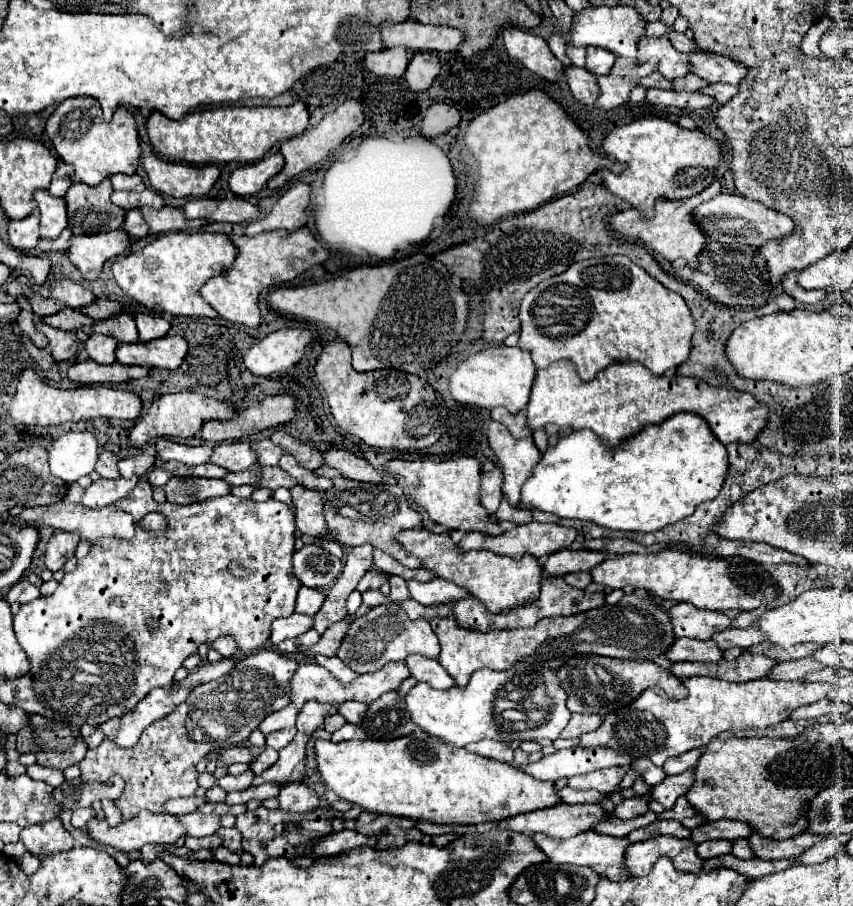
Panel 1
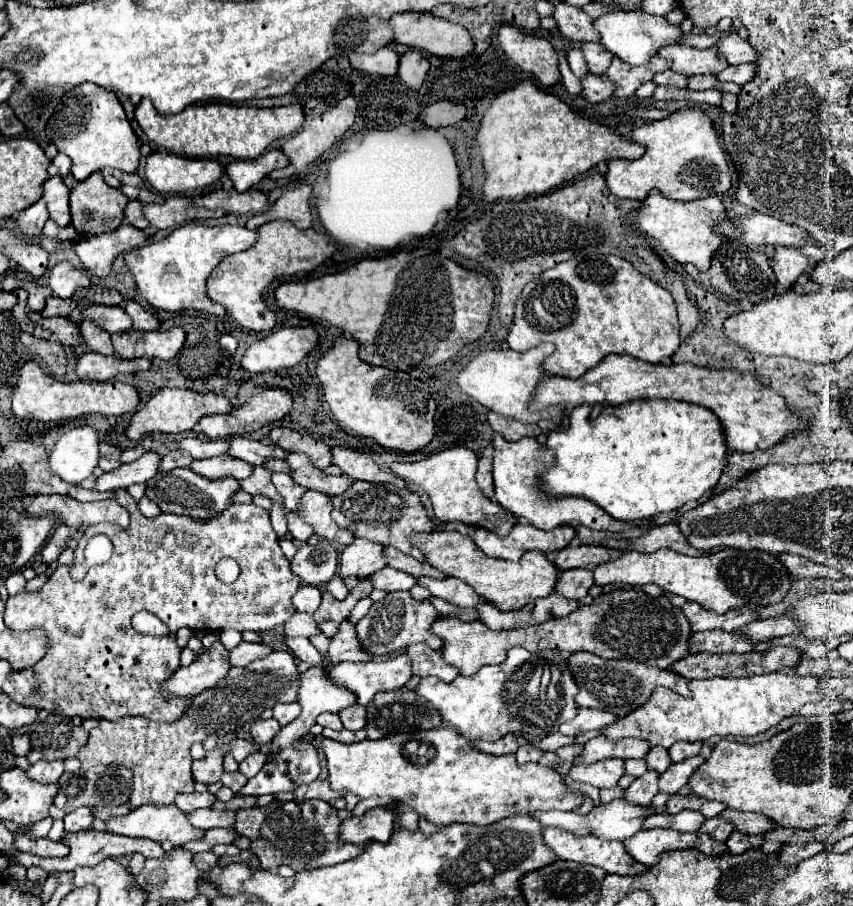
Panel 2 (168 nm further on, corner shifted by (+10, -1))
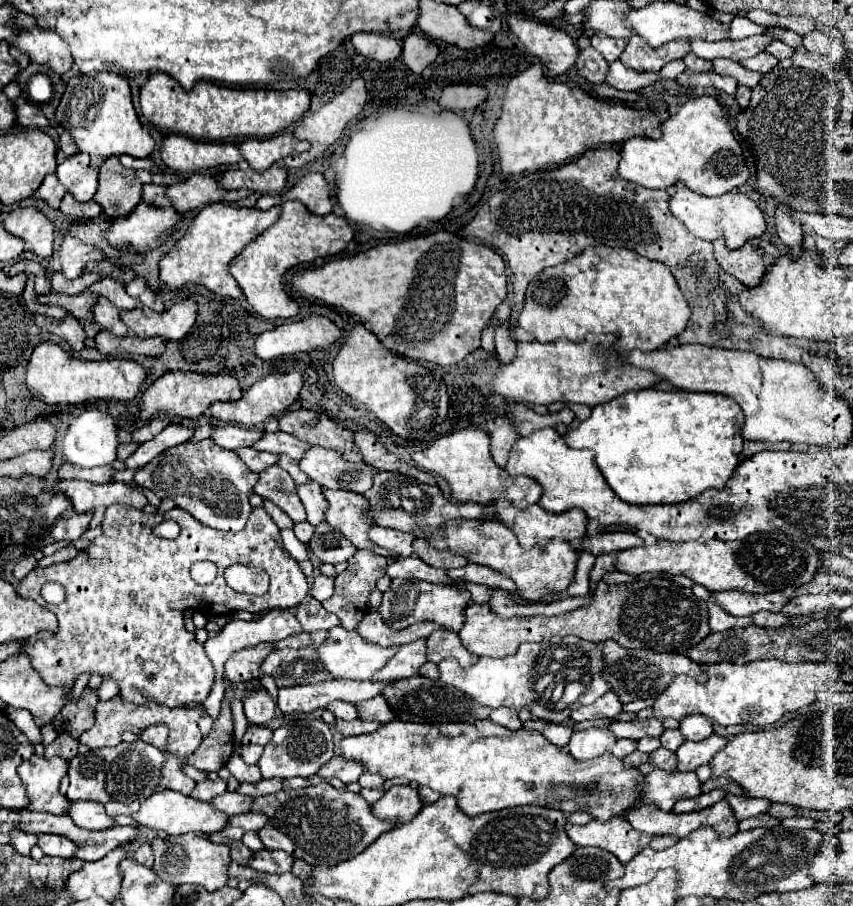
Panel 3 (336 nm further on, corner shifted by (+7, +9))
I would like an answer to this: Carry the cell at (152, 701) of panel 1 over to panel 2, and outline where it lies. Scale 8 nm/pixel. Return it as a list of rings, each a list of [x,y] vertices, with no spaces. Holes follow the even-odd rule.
[[[214,643],[210,651],[200,655],[200,659],[188,667],[180,667],[166,683],[162,683],[162,697],[166,701],[172,697],[194,697],[204,689],[214,687],[230,669],[226,653],[222,643]]]

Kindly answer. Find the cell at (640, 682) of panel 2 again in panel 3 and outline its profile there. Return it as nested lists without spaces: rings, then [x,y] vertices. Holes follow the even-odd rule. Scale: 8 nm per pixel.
[[[617,641],[601,643],[603,661],[605,661],[605,679],[611,683],[613,691],[623,703],[637,699],[653,699],[665,691],[675,675],[691,675],[695,681],[705,683],[705,667],[691,661],[687,655],[679,653],[655,653],[651,649],[623,649]]]

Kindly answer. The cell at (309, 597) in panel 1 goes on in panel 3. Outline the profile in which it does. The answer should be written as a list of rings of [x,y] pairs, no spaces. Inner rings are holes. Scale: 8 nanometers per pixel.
[[[323,575],[315,577],[313,583],[311,583],[311,595],[313,595],[317,601],[329,599],[329,597],[333,595],[333,587],[335,587],[333,583],[335,583],[333,577],[323,577]]]

